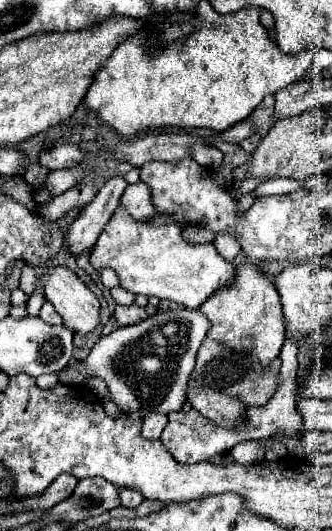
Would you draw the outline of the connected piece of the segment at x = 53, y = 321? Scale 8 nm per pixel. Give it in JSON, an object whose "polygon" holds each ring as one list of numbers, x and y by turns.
{"polygon":[[45,301,45,305,41,307,41,313,39,313,39,317,41,317,45,323,49,323,49,325,59,325,59,323,61,323,61,317,59,317,59,313,55,311,55,307,53,307,49,301]]}

